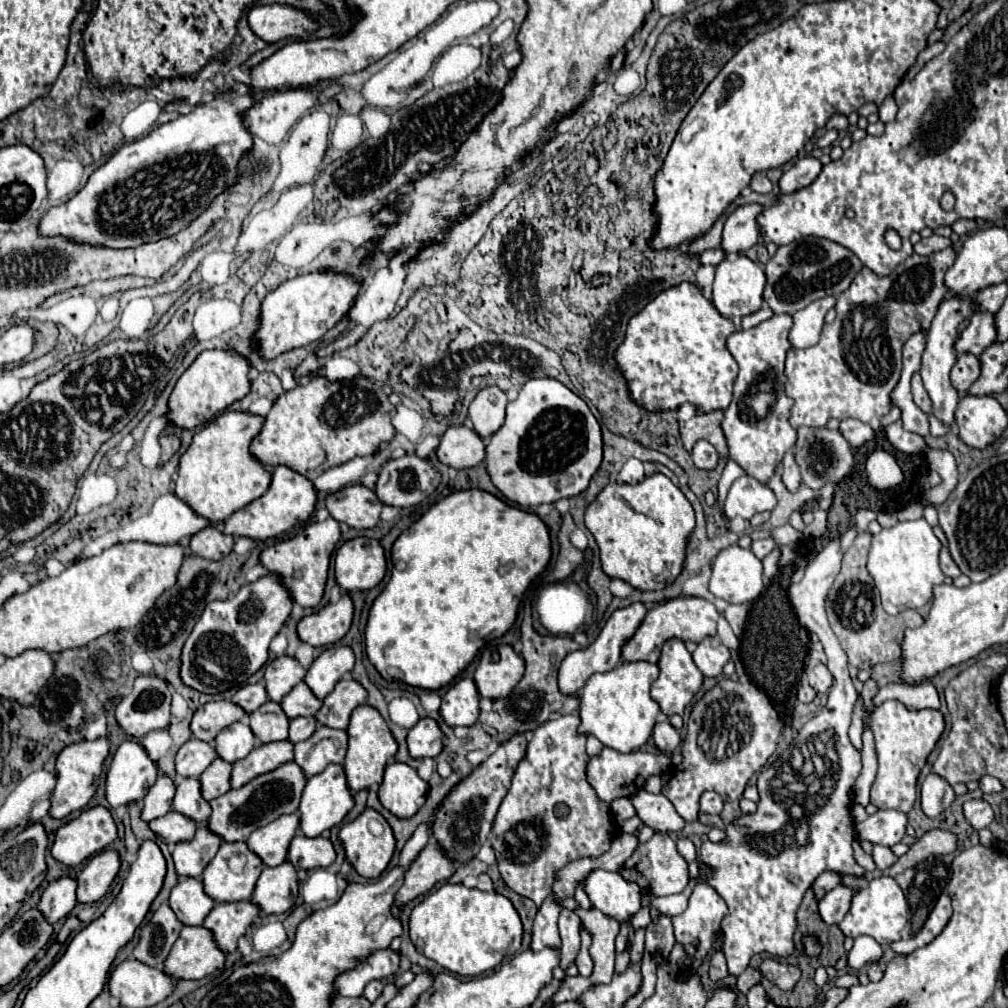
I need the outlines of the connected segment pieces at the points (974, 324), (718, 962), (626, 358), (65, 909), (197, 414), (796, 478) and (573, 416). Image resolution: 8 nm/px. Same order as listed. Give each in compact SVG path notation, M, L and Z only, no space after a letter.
M977 311L969 323L969 327L957 337L955 347L959 353L973 353L981 355L985 347L995 343L997 339L997 329L995 329L995 313L989 311Z
M711 951L711 967L709 967L709 979L713 983L723 981L729 975L727 971L727 963L725 963L725 955L723 953L715 953Z
M679 283L661 291L651 299L633 319L625 331L621 347L613 353L617 371L625 377L629 387L629 397L647 411L667 411L679 409L683 403L691 403L697 411L725 411L731 403L733 383L737 379L737 363L727 351L727 337L735 331L733 321L723 317L711 301L703 295L703 289L695 283Z
M61 877L59 881L49 883L49 887L43 891L43 895L37 903L37 909L51 925L57 923L59 919L67 917L71 913L71 909L77 905L75 889L77 889L75 879Z
M209 349L203 351L193 365L179 377L171 397L169 397L169 411L167 411L167 419L171 423L175 423L177 427L201 427L205 423L209 423L217 413L221 413L223 409L227 409L233 401L243 399L249 389L251 389L251 381L249 381L249 359L241 353L237 353L235 349Z
M791 451L785 453L785 457L783 457L783 483L789 491L797 491L801 485L801 473L799 473L799 467L797 467Z
M529 379L515 401L507 403L503 427L485 447L493 485L521 507L555 503L583 493L603 459L601 427L587 403L555 379Z

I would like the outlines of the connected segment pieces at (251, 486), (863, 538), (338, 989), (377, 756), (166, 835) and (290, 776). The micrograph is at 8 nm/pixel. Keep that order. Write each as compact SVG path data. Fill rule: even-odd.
M225 411L193 435L191 445L179 459L175 495L187 501L211 523L225 521L231 513L259 499L271 483L273 473L249 451L251 441L261 433L265 417L245 411Z
M859 533L853 545L847 549L841 573L837 575L833 587L827 593L827 617L833 633L841 641L849 657L849 665L857 669L871 669L877 663L891 663L901 657L901 639L907 627L919 627L925 619L917 611L903 611L899 615L887 615L881 607L879 595L875 593L873 577L867 571L867 553L869 553L871 533ZM903 623L903 629L901 629Z
M389 947L381 949L381 951L373 951L369 957L361 959L353 969L337 975L337 979L333 981L331 999L337 995L361 997L363 989L369 981L373 981L373 979L383 981L383 979L395 975L399 971L399 961L401 961L401 955Z
M371 705L357 707L351 713L347 737L349 737L349 749L347 749L347 757L343 761L347 787L351 791L361 791L361 789L369 789L371 785L379 785L383 781L383 771L385 771L387 761L393 759L393 755L397 753L397 743L389 731L387 723L379 715L379 711L373 709Z
M169 811L167 815L149 821L151 831L161 837L165 843L181 843L193 839L197 827L191 819L185 819L185 815L177 811Z
M285 763L277 767L275 771L269 771L265 775L259 775L257 779L249 781L247 785L239 789L229 789L225 795L209 801L211 805L211 817L207 821L209 831L215 835L221 835L223 841L235 843L235 841L245 841L255 829L271 823L273 819L295 813L299 807L301 791L305 787L305 777L303 771L297 767L297 763Z

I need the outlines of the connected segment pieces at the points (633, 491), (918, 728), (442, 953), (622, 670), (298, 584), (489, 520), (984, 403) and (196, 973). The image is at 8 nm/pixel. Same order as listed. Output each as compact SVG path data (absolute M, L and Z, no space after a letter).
M663 473L645 477L637 485L609 483L585 511L585 525L599 545L603 571L641 591L657 591L675 581L683 569L695 513L681 489Z
M867 679L861 691L863 699L863 723L869 723L875 739L875 753L877 753L877 777L871 787L871 803L877 809L895 809L907 813L915 799L917 799L917 777L929 757L929 753L935 749L945 723L943 715L933 709L921 709L921 711L909 711L903 703L897 701L885 701L879 707L873 705L873 697L877 693L877 683L873 679Z
M443 883L413 909L409 937L425 957L433 959L443 969L475 977L495 969L503 957L519 951L523 925L513 903L505 895L467 889L461 883Z
M623 661L607 673L595 673L579 691L581 697L581 733L595 735L605 747L631 753L645 745L655 727L659 705L651 699L649 687L657 679L659 667L649 661Z
M329 517L329 519L321 521L321 523L319 521L317 523L311 523L309 527L305 527L293 539L279 541L279 543L263 549L261 555L259 555L259 563L271 575L277 575L281 579L281 583L289 591L289 597L297 605L301 605L301 607L315 607L315 605L319 605L319 601L323 597L331 553L335 551L337 543L339 543L339 537L341 537L339 523Z
M481 489L451 493L393 543L391 581L373 601L365 625L369 661L387 681L403 681L419 689L447 687L475 659L491 633L501 637L511 629L525 589L547 567L549 559L549 531L537 515L515 509Z
M993 395L961 397L955 421L961 441L975 449L985 449L1007 429L1007 413Z
M183 927L179 939L175 941L169 957L165 959L163 971L173 979L203 979L211 975L215 969L221 969L225 963L225 953L217 949L215 939L205 927Z

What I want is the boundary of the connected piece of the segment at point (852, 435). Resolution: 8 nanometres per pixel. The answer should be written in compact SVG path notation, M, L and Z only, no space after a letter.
M845 419L839 423L839 431L841 435L845 435L845 439L849 441L851 447L861 447L863 443L871 441L875 431L871 425L861 423L859 419Z

